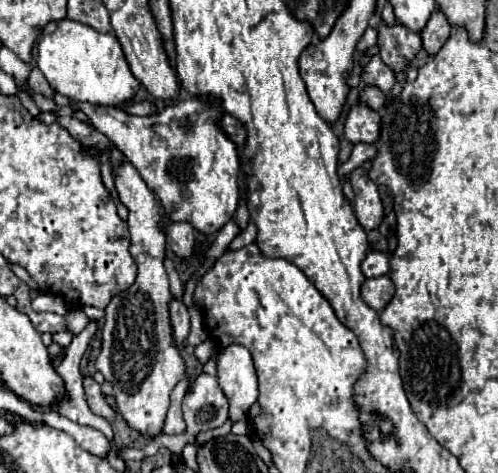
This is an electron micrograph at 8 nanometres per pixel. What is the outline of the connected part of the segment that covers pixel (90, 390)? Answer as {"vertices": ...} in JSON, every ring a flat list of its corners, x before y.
{"vertices":[[85,378,83,386,85,386,85,396,87,396,87,402,89,402,89,408,97,416,103,416,103,418,107,418,111,422,115,418,115,410,105,402,101,386,93,378]]}

